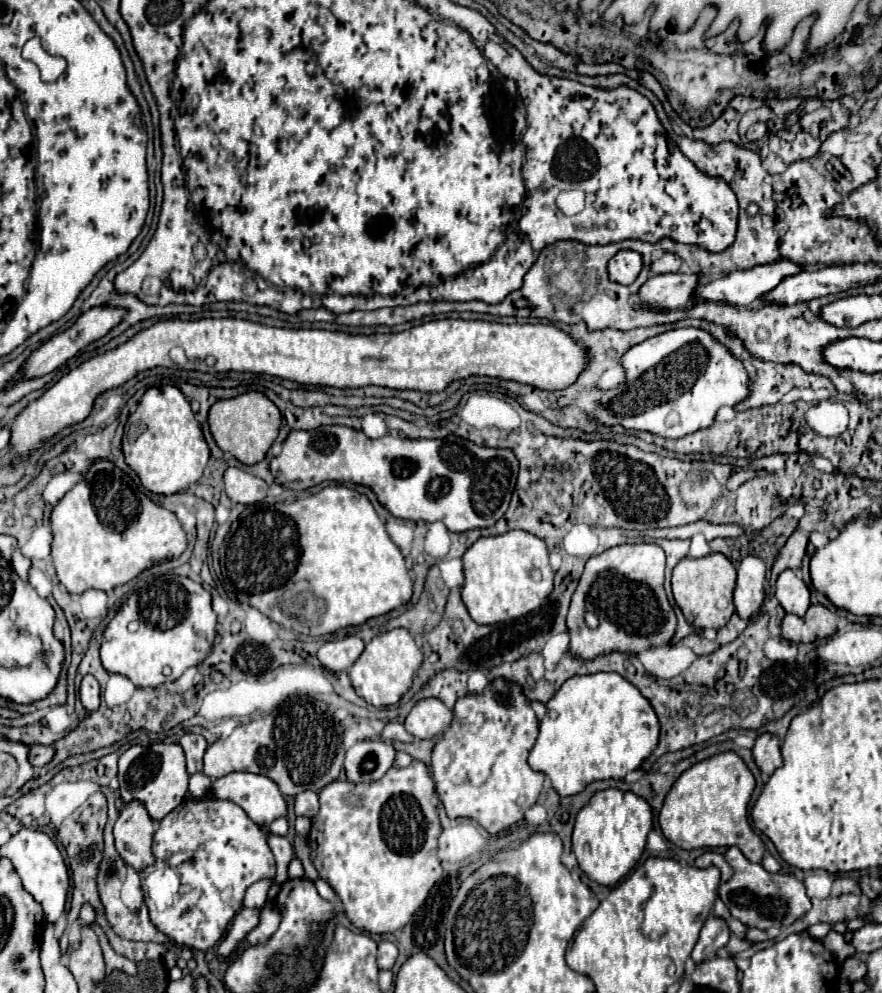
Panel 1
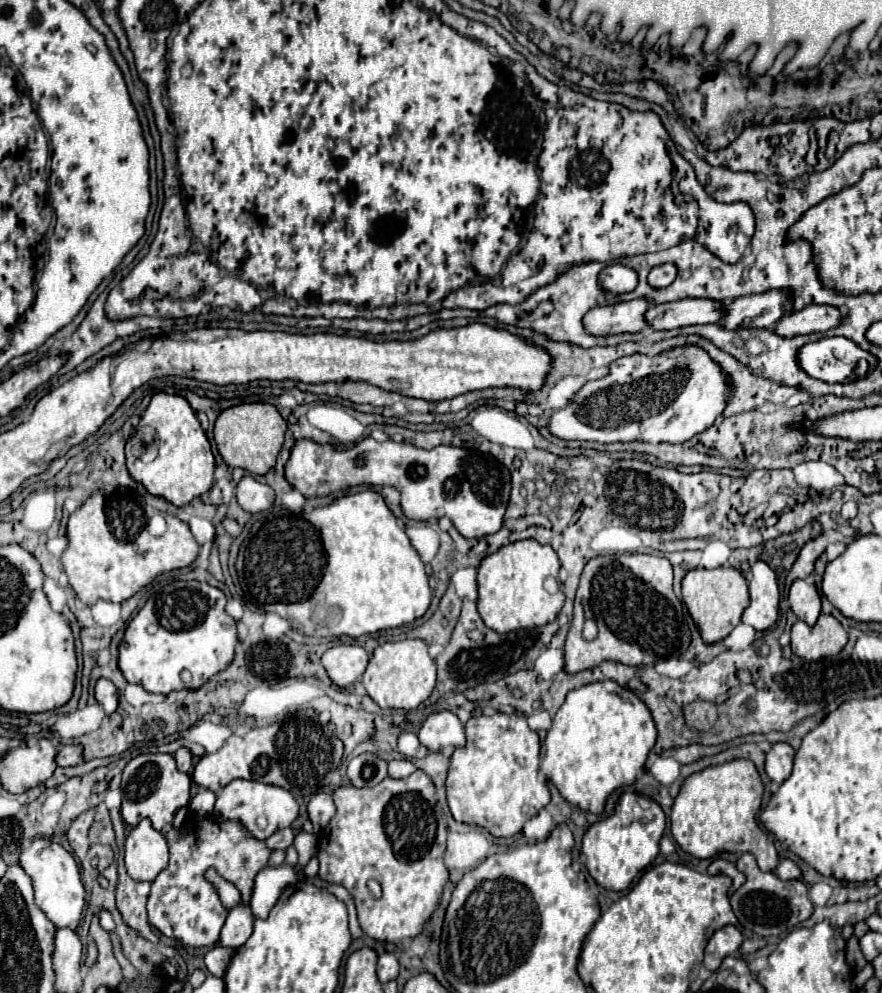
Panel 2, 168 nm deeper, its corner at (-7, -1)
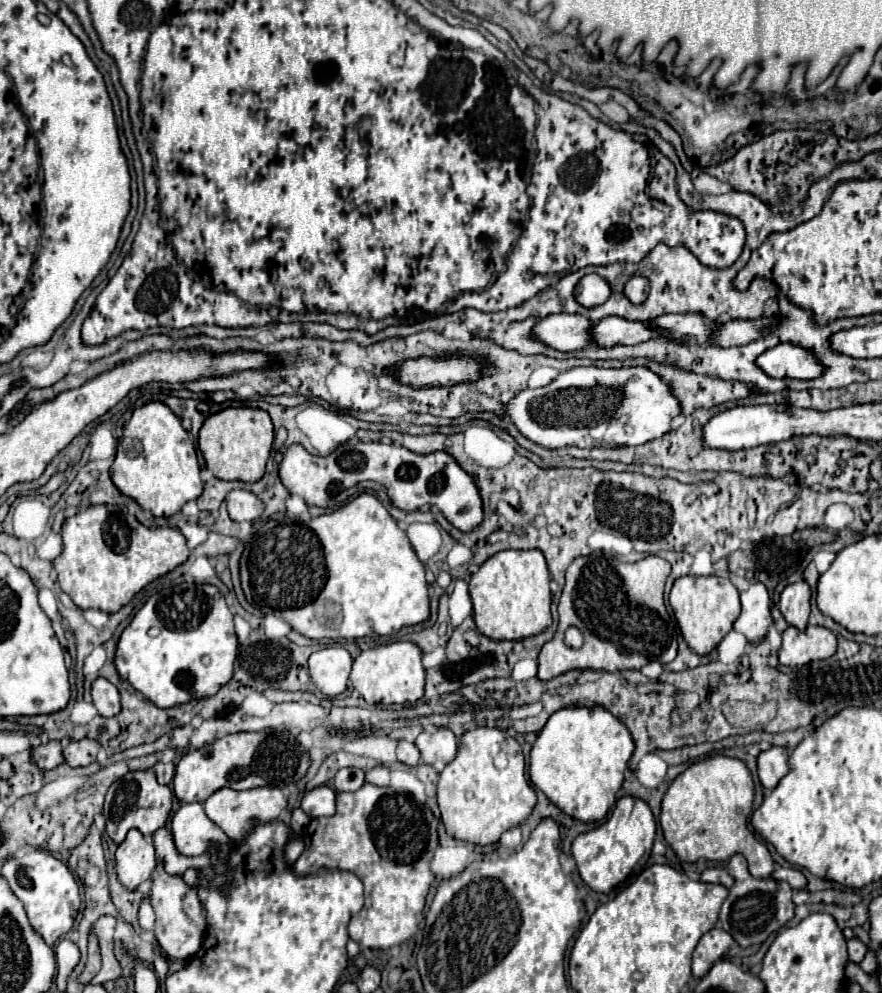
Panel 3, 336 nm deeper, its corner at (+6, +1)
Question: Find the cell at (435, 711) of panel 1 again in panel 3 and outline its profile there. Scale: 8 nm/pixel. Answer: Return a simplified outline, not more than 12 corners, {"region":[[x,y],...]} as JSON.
{"region":[[450,728],[424,730],[416,738],[424,764],[448,764],[458,752]]}

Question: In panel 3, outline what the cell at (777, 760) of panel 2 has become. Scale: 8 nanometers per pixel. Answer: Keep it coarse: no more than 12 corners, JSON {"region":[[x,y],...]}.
{"region":[[772,746],[758,756],[758,776],[774,790],[788,774],[788,748]]}

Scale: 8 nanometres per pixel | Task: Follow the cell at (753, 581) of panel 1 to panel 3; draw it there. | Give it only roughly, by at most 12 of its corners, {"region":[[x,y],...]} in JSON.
{"region":[[760,582],[740,592],[734,630],[758,644],[770,630],[770,596]]}

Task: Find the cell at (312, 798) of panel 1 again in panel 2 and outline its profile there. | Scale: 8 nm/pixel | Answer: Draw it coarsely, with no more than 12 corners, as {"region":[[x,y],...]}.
{"region":[[315,794],[307,806],[319,832],[335,814],[329,794]]}

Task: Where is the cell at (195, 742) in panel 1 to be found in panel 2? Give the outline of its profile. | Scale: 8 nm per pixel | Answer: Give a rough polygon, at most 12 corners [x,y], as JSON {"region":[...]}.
{"region":[[179,748],[175,760],[181,772],[191,772],[193,754],[189,748]]}

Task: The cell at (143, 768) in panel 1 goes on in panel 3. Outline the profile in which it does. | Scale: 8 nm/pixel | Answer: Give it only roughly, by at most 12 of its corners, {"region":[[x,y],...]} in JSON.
{"region":[[152,770],[116,780],[104,802],[106,832],[120,844],[136,828],[168,822],[172,790]]}

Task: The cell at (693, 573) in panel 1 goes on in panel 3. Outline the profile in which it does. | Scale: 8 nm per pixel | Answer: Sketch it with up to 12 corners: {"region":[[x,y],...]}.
{"region":[[720,576],[678,578],[670,592],[684,642],[710,654],[740,616]]}

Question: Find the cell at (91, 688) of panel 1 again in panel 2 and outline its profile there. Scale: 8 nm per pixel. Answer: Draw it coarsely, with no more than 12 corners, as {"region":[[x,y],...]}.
{"region":[[99,678],[95,698],[107,714],[117,710],[117,688]]}

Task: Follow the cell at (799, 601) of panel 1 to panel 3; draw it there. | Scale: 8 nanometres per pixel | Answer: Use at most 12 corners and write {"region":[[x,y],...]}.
{"region":[[802,580],[780,594],[778,608],[798,630],[808,626],[810,586]]}

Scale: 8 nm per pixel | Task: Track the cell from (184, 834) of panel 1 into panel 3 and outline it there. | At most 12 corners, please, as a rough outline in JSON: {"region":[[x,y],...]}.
{"region":[[164,866],[150,900],[156,940],[172,960],[202,944],[202,904]]}

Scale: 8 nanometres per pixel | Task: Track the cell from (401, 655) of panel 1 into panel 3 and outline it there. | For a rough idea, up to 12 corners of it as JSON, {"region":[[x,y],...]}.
{"region":[[420,648],[360,652],[350,682],[368,704],[424,696]]}

